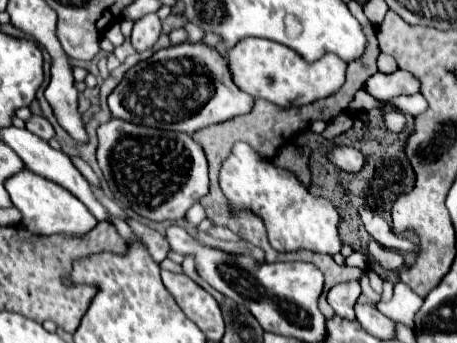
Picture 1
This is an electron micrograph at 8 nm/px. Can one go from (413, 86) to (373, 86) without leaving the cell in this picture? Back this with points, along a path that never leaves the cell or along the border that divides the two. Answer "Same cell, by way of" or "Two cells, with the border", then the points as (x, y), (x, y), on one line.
Same cell, by way of (393, 84)

